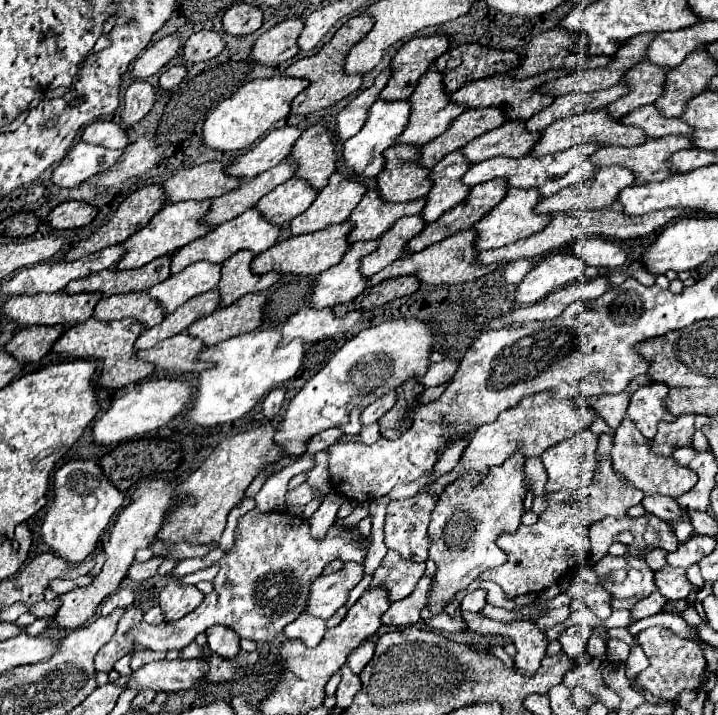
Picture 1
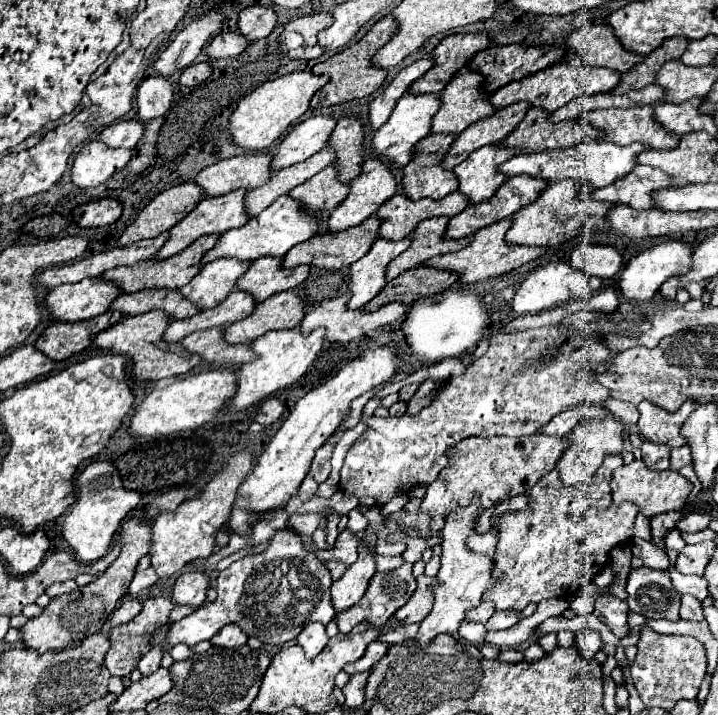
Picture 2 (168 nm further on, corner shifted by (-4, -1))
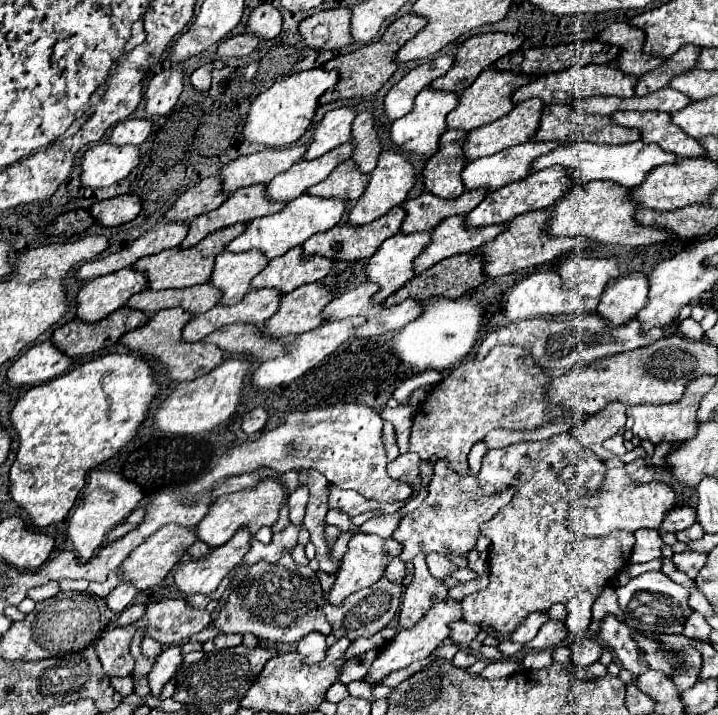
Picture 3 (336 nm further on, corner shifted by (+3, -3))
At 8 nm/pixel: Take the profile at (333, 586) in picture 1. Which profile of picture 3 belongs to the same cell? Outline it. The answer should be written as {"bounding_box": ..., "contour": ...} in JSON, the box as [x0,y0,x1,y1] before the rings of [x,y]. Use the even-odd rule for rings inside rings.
{"bounding_box":[328,533,402,605],"contour":[[[366,533],[354,535],[348,543],[348,551],[336,573],[336,581],[334,581],[334,587],[330,589],[328,601],[334,605],[340,605],[350,593],[356,593],[358,589],[374,585],[384,575],[386,565],[400,553],[402,553],[402,543],[398,543],[396,539],[382,539],[378,535],[366,535]]]}

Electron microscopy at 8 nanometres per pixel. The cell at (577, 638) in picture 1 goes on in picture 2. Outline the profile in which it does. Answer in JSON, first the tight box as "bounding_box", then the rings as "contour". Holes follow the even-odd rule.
{"bounding_box":[575,629,601,659],"contour":[[[581,629],[575,633],[575,641],[577,641],[577,649],[585,659],[595,657],[595,653],[601,649],[601,635],[593,629]]]}

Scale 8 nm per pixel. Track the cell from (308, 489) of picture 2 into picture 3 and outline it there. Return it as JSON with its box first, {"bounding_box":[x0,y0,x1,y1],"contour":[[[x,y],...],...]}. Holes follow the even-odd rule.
{"bounding_box":[288,487,308,525],"contour":[[[306,487],[296,489],[296,491],[288,497],[290,519],[292,519],[294,525],[302,525],[304,515],[306,515],[306,505],[308,505],[308,491],[306,491]]]}

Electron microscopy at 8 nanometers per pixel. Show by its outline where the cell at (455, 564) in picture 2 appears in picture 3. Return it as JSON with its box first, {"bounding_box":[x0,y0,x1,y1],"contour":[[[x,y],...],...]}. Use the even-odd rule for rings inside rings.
{"bounding_box":[364,599,462,687],"contour":[[[452,599],[442,601],[442,603],[436,603],[436,605],[428,611],[428,615],[426,615],[422,621],[418,621],[412,629],[400,631],[390,643],[384,645],[384,649],[380,649],[380,653],[378,653],[376,661],[372,663],[370,671],[366,673],[364,681],[370,683],[372,687],[376,687],[376,685],[380,685],[392,671],[404,669],[404,667],[408,667],[410,663],[428,657],[442,641],[448,639],[448,635],[450,635],[448,623],[458,621],[458,619],[462,619],[462,607],[460,607],[460,603],[456,603],[456,601],[452,601]]]}

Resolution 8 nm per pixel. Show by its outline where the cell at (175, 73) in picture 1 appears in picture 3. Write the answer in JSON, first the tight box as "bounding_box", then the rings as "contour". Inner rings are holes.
{"bounding_box":[190,61,224,91],"contour":[[[224,61],[208,63],[208,65],[196,69],[196,71],[190,75],[190,83],[192,83],[198,91],[208,91],[208,89],[210,89],[210,83],[212,83],[212,71],[214,71],[214,69],[222,69],[222,67],[224,67]]]}

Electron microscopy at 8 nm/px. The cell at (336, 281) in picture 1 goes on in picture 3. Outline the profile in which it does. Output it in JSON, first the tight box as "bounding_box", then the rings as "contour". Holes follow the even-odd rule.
{"bounding_box":[366,231,430,303],"contour":[[[430,231],[412,235],[394,235],[382,243],[382,247],[370,257],[366,273],[368,279],[382,289],[374,295],[374,303],[386,301],[392,293],[404,287],[414,273],[414,259],[428,247]]]}

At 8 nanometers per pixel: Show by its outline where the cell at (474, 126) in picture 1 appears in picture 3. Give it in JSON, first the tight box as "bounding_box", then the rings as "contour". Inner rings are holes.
{"bounding_box":[464,99,542,161],"contour":[[[528,99],[516,103],[516,107],[490,125],[482,125],[468,133],[464,155],[468,161],[494,155],[502,149],[532,141],[542,115],[542,99]]]}

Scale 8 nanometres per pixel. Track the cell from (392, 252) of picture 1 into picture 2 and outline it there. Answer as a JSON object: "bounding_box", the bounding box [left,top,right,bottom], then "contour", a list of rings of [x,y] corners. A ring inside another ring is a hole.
{"bounding_box":[385,217,471,281],"contour":[[[431,217],[427,221],[421,221],[415,227],[415,231],[409,235],[409,239],[411,239],[409,249],[405,249],[399,257],[395,257],[389,263],[389,267],[385,271],[385,279],[393,281],[399,273],[417,267],[425,259],[463,249],[471,241],[471,237],[457,239],[457,241],[455,239],[445,239],[443,231],[445,231],[447,223],[449,223],[449,217]]]}

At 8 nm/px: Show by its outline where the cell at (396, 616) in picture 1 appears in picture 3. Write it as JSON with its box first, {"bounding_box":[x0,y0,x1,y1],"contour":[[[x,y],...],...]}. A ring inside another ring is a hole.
{"bounding_box":[400,555,448,627],"contour":[[[424,555],[414,557],[414,581],[406,587],[400,611],[400,627],[414,627],[436,601],[444,601],[448,597],[448,587],[434,579],[426,567]]]}

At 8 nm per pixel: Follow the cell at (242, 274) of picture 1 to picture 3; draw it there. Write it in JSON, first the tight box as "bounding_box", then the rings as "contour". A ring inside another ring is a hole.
{"bounding_box":[254,247,334,291],"contour":[[[294,247],[294,251],[288,251],[286,255],[272,259],[268,267],[256,275],[254,285],[272,285],[278,287],[278,291],[294,291],[300,285],[314,283],[324,279],[334,267],[334,259],[312,255],[304,257],[302,247]]]}

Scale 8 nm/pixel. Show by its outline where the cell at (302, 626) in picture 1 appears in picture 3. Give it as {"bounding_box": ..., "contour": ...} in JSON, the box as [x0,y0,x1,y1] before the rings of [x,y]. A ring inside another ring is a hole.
{"bounding_box":[298,633,326,665],"contour":[[[310,633],[298,641],[298,653],[304,657],[304,665],[314,665],[320,663],[326,657],[326,637],[320,633]]]}

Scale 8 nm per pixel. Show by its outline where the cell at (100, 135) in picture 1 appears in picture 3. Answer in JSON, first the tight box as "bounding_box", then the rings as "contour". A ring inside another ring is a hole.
{"bounding_box":[110,119,152,145],"contour":[[[126,119],[112,129],[110,141],[114,145],[140,145],[146,141],[150,133],[152,133],[150,119]]]}

